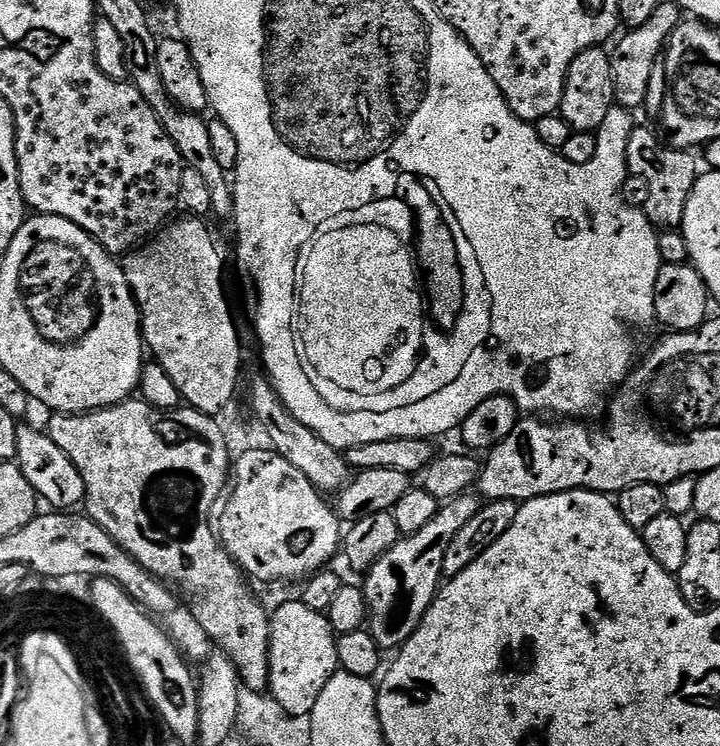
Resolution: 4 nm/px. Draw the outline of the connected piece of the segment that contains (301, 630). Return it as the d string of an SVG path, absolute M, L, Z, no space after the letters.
M303 599L288 600L277 612L271 613L270 646L268 647L268 661L270 662L268 692L278 702L278 705L286 710L286 714L311 716L314 702L318 702L318 694L322 694L326 682L330 682L330 678L340 668L337 639L338 634L330 626L327 615L318 610L310 610L310 606L306 606Z

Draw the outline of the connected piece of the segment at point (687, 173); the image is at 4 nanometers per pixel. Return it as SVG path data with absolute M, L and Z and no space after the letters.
M633 127L628 147L628 171L633 177L641 176L648 183L642 210L648 215L653 228L676 230L683 225L686 202L698 175L696 160L692 155L688 150L668 147L657 133L655 136L648 128Z

